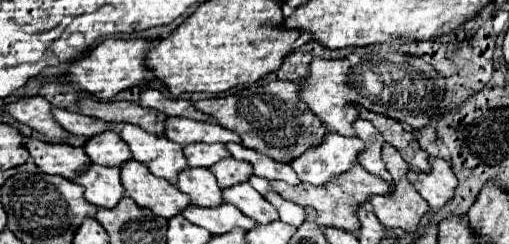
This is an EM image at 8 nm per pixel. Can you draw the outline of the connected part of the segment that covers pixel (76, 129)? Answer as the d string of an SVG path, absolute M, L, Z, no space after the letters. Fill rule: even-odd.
M51 107L51 115L53 119L69 133L73 135L83 135L83 137L93 137L101 131L107 129L105 121L99 121L95 117L87 117L75 111L67 111L67 109L59 109L59 107Z

